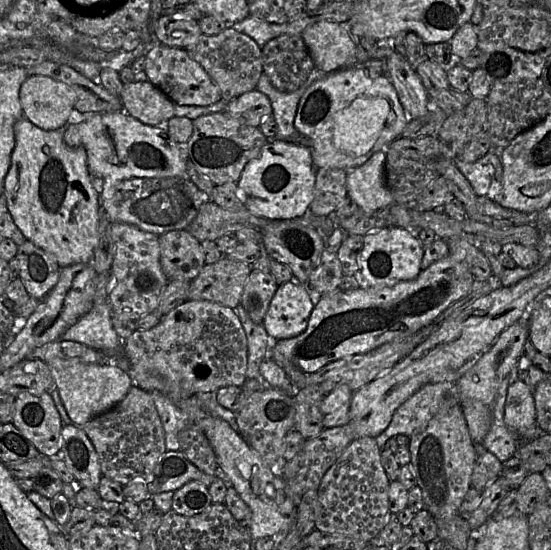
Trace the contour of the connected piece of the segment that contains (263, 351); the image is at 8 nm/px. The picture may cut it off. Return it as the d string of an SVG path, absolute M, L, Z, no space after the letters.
M240 306L236 308L236 311L247 337L247 378L261 379L260 365L264 358L270 357L270 350L274 342L278 340L274 340L269 336L263 324L254 323Z

